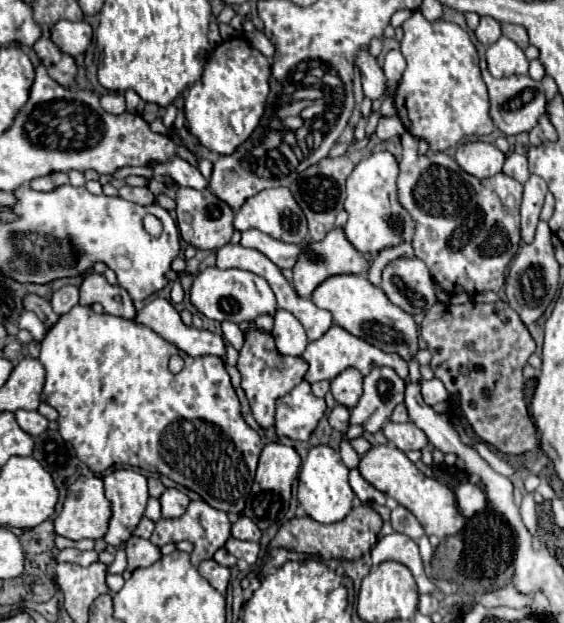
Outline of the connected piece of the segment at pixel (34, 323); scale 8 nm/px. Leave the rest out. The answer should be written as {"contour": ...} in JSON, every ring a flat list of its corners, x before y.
{"contour":[[25,312,25,314,19,318,19,326,25,328,25,330,29,330,37,342,41,342,43,336,45,336,45,332,47,332,47,326,45,326,45,324,37,318,37,314,33,314,33,312]]}

